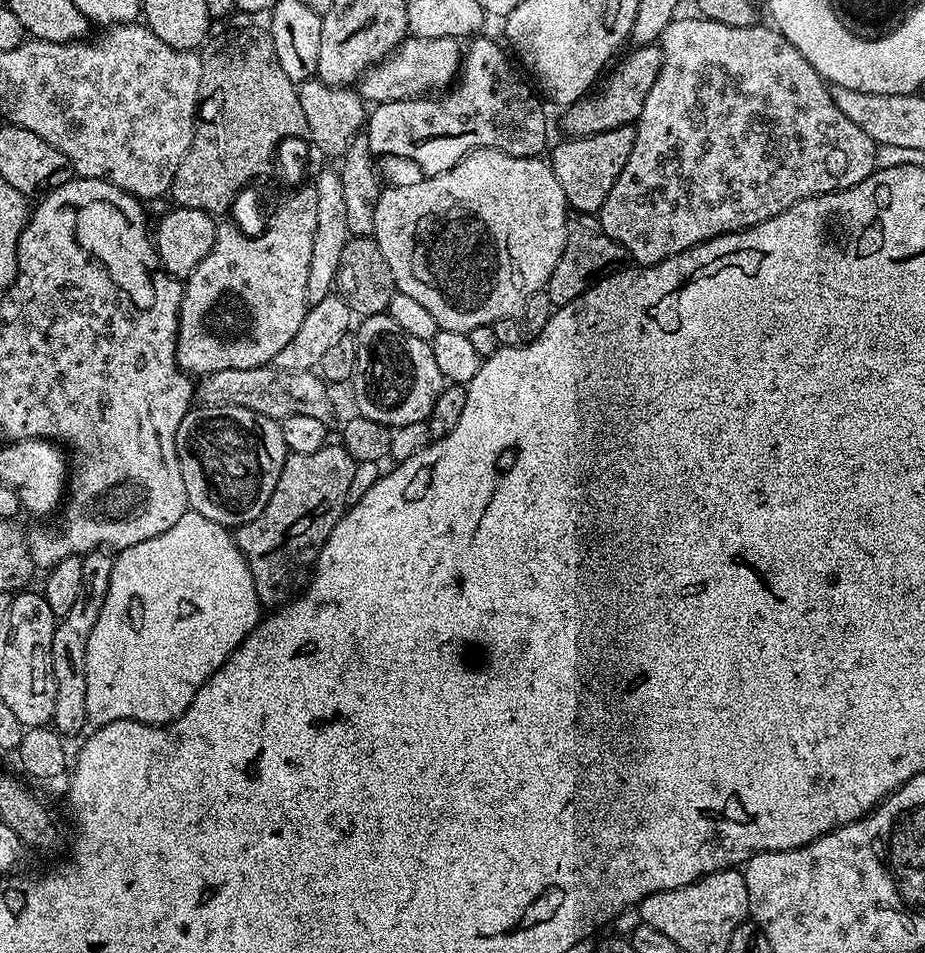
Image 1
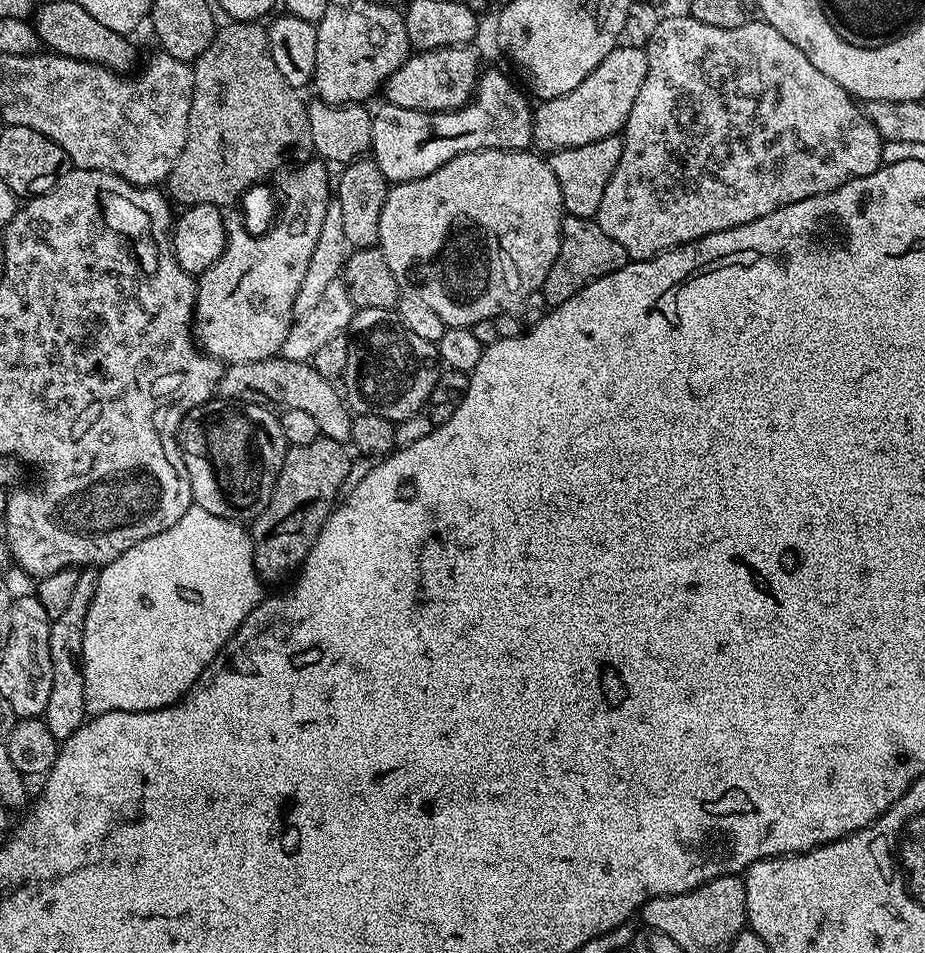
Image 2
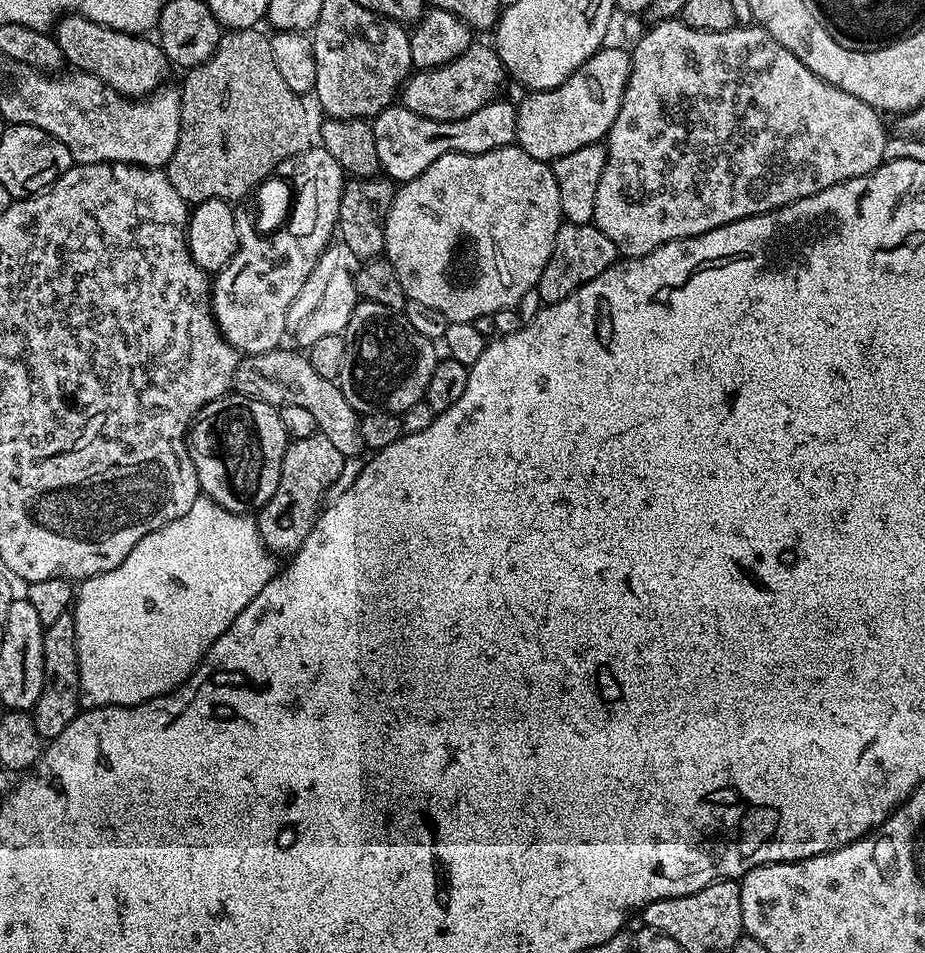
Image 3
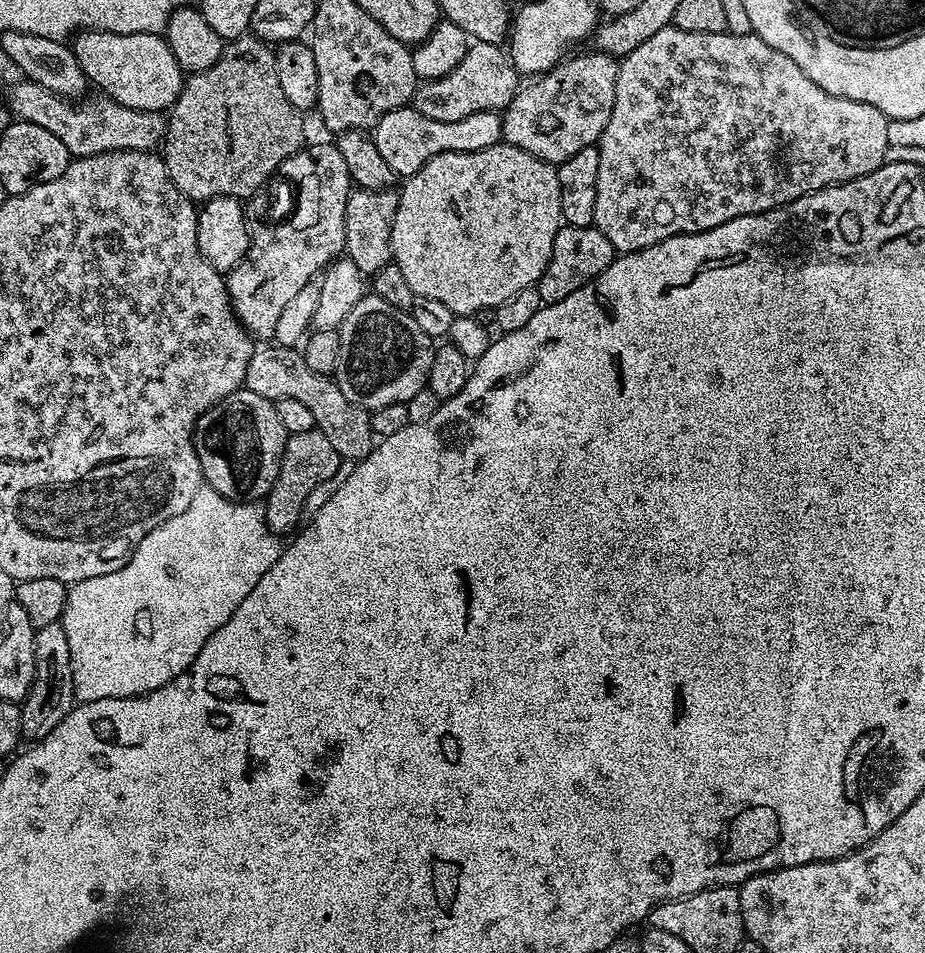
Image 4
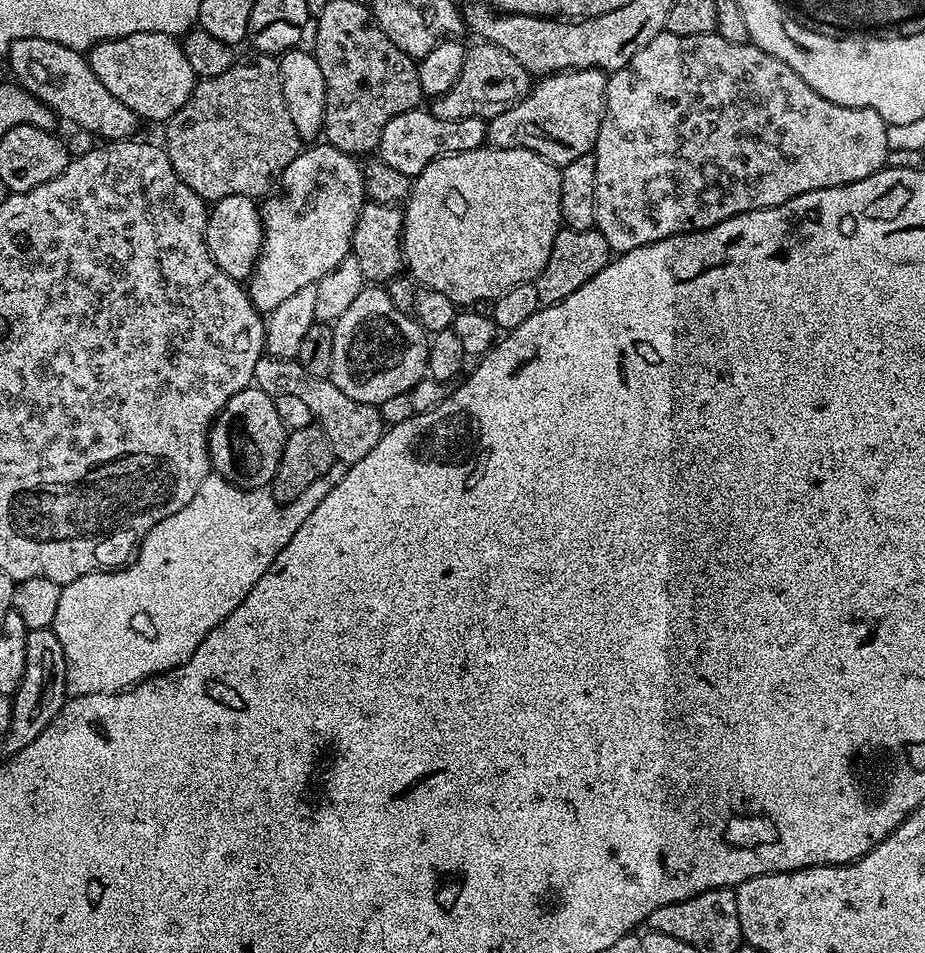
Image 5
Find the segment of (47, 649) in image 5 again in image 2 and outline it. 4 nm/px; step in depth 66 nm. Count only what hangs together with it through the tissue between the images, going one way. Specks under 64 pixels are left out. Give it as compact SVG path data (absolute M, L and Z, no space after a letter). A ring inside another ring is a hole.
M95 567L79 569L77 586L74 589L66 610L50 626L50 666L52 681L50 682L50 700L46 702L43 722L49 728L56 741L63 742L74 734L86 722L86 702L84 701L84 671L80 668L82 658L82 630L86 626L86 614L90 610L90 602L96 589Z

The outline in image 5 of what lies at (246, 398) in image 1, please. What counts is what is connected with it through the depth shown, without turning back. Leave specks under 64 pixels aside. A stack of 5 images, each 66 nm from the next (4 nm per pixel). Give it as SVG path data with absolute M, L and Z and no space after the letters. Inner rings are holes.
M267 354L261 356L258 366L254 366L252 384L273 398L278 394L294 394L300 399L310 409L316 427L323 430L326 438L330 438L333 457L346 465L358 462L358 458L366 458L366 454L378 446L385 434L386 425L377 405L354 402L354 398L342 394L342 390L338 390L331 379L314 378L314 374L306 374L297 359L279 360Z

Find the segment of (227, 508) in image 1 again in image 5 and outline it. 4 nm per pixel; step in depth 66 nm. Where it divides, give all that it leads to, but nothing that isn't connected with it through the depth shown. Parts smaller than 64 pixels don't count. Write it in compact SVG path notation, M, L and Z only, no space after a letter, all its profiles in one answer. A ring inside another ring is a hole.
M250 386L234 394L234 398L222 406L212 422L212 429L208 431L208 462L211 471L239 488L268 488L276 477L285 439L286 429L282 426L282 418L278 418L278 410L274 410L273 397L266 395L260 388Z

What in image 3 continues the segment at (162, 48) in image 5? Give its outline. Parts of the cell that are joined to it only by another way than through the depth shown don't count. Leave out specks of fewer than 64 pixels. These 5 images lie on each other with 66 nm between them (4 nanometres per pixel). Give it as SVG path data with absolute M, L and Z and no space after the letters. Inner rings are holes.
M65 14L54 25L54 39L58 50L62 50L65 65L78 72L94 74L94 78L106 82L106 86L118 90L123 96L149 96L169 79L170 65L159 43L155 39L144 40L148 38L135 32L114 30L90 22L85 16Z

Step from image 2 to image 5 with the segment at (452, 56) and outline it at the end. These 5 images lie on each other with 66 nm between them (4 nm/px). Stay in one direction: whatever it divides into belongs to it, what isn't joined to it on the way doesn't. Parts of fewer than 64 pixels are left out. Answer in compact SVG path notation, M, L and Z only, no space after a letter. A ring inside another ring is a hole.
M480 42L477 45L477 48L467 49L466 62L462 62L462 74L458 74L458 82L454 82L454 86L450 86L446 94L431 101L432 115L443 120L478 118L487 122L510 110L518 102L522 102L522 98L528 96L534 80L522 66L522 62L518 62L514 54L502 50L497 44Z

